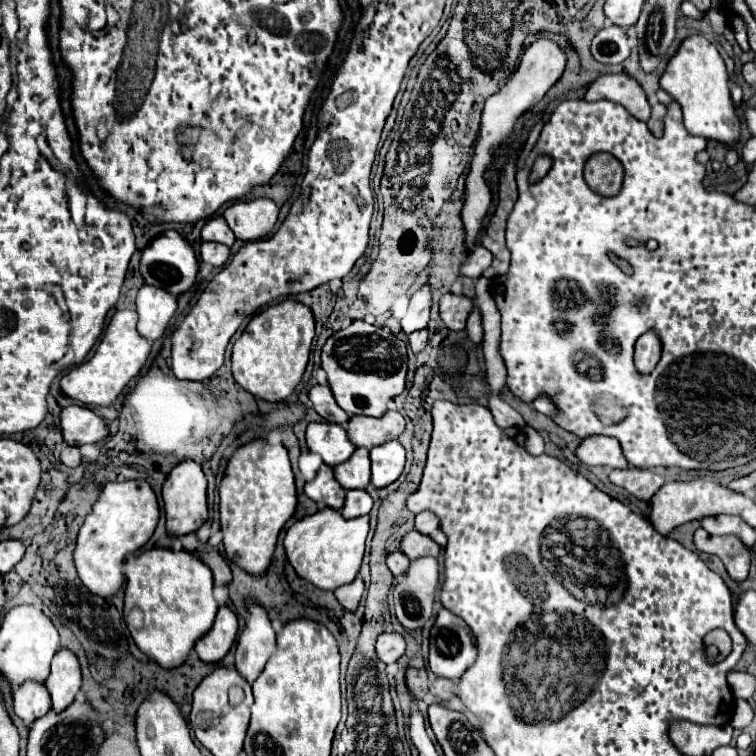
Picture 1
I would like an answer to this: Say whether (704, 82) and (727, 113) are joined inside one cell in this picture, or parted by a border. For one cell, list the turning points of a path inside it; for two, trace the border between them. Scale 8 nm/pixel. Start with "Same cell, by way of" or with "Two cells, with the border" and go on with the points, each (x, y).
Same cell, by way of (706, 103)

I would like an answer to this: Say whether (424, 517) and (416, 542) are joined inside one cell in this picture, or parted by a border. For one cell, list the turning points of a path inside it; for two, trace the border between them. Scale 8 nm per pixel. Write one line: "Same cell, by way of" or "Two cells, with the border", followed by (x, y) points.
Two cells, with the border (415, 530), (418, 530), (419, 532), (421, 532), (421, 534), (425, 534), (425, 536), (429, 536), (429, 538), (432, 538), (441, 548)

